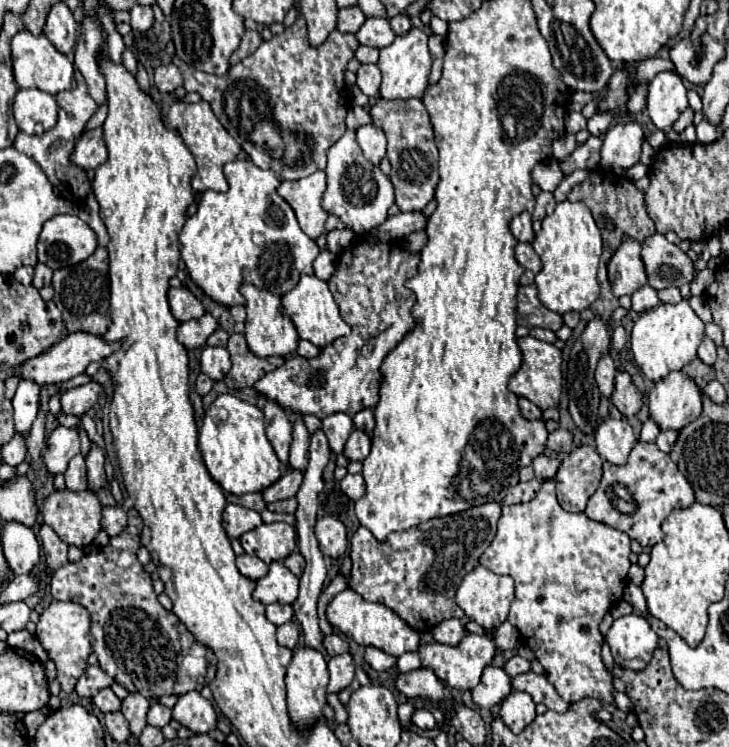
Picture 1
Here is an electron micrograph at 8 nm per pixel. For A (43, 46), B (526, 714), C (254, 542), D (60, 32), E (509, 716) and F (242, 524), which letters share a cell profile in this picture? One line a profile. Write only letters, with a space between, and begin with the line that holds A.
A
B E
C
D
F

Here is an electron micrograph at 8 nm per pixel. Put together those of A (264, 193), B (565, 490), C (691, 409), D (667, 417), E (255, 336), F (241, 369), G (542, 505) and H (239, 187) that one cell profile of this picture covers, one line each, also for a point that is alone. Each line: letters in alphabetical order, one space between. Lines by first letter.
A H
B
C D
E
F
G

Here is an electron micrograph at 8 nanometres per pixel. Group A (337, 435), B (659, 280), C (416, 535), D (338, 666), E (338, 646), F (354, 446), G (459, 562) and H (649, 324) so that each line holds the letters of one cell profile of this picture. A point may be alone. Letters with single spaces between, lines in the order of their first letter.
A
B
C G
D
E
F
H

